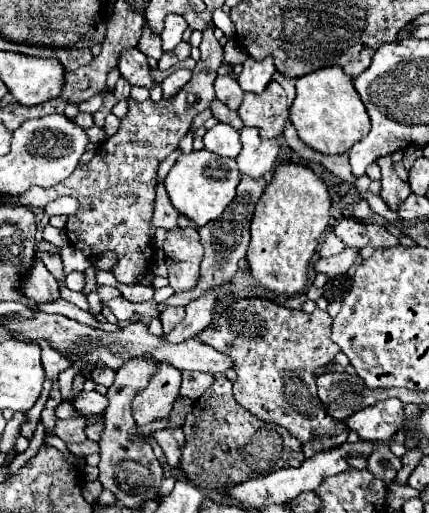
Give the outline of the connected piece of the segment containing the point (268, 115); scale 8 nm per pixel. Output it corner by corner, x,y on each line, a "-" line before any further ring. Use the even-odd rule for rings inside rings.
270,81
264,93
246,93
242,105
238,107
238,115
244,121
244,127
256,127
260,131
260,139
280,137
284,123
288,121
284,89
276,81

